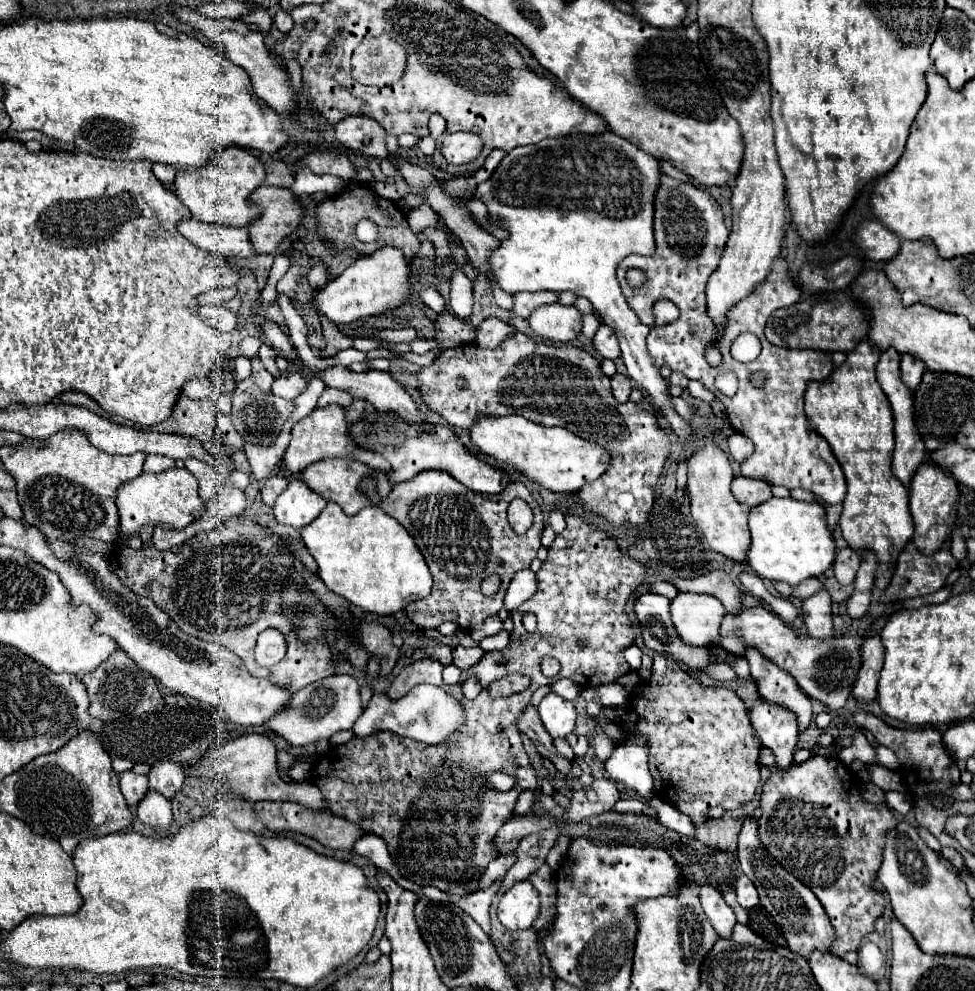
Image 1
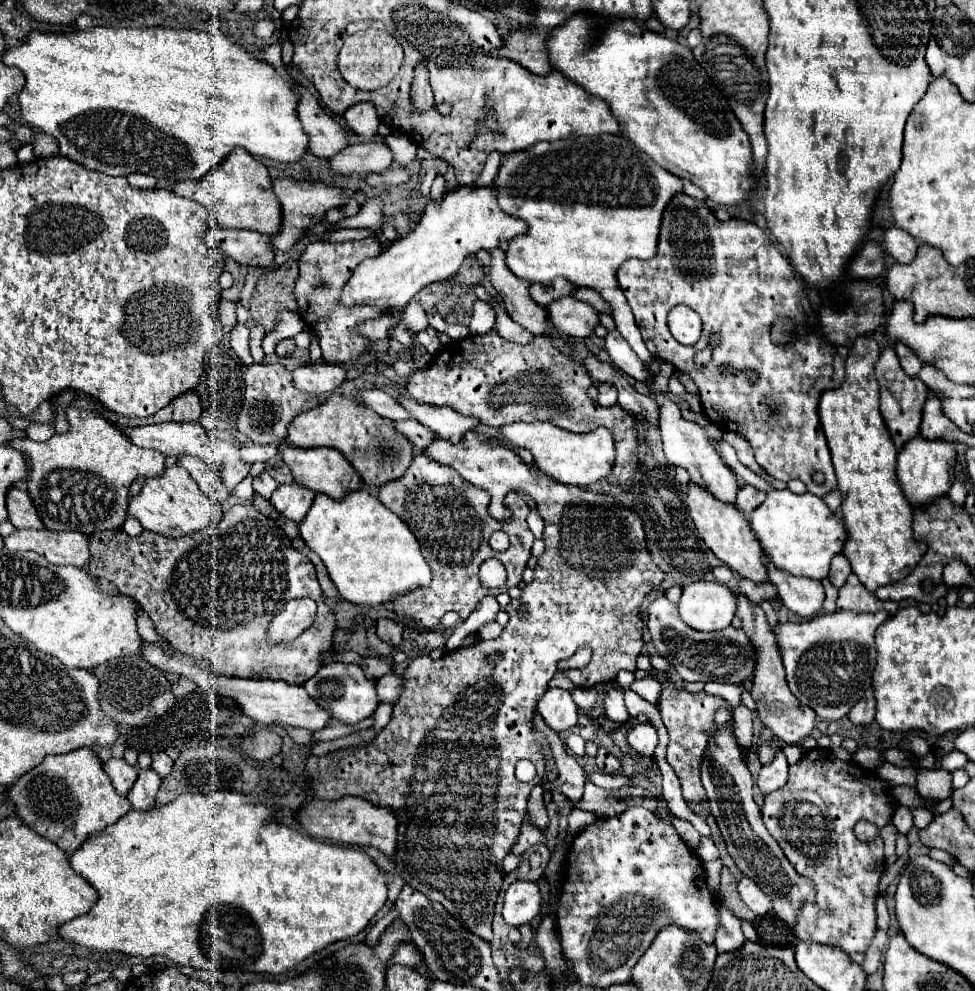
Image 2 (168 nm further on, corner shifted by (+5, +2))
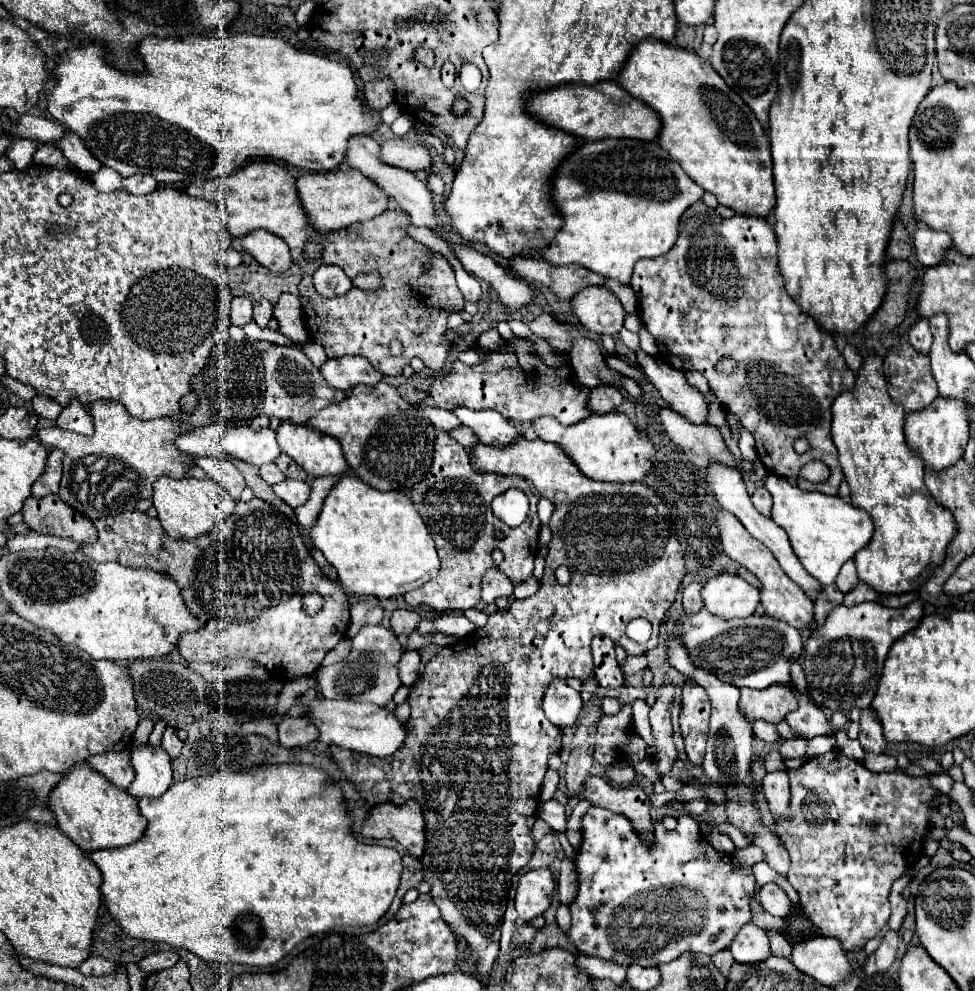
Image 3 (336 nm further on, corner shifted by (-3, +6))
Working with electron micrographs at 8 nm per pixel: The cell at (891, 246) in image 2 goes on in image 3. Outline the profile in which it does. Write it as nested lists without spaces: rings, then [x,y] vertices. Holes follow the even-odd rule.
[[[917,229],[915,231],[915,257],[925,265],[925,267],[935,267],[945,259],[947,249],[953,247],[953,241],[947,233],[943,231],[933,231],[933,229]]]

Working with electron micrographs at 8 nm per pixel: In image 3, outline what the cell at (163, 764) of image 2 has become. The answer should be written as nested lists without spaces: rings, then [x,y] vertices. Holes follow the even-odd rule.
[[[167,727],[165,729],[165,735],[163,735],[163,741],[161,741],[161,747],[171,755],[171,759],[175,759],[179,753],[181,753],[181,739],[177,737],[177,731],[173,727]]]

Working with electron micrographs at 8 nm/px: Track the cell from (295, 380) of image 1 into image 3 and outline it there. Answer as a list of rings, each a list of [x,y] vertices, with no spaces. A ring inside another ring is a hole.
[[[345,355],[337,359],[327,359],[321,365],[321,375],[331,387],[343,389],[343,391],[353,389],[357,385],[375,387],[383,379],[383,373],[377,371],[369,363],[369,359],[361,355]]]

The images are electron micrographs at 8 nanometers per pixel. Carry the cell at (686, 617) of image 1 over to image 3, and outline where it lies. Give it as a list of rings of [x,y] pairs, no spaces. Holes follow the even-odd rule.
[[[721,573],[709,579],[701,591],[705,609],[725,619],[749,617],[759,605],[759,589],[749,585],[739,575]]]

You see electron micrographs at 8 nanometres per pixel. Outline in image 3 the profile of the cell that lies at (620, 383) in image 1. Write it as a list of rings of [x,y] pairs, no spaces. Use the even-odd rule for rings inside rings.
[[[599,385],[599,387],[591,389],[587,405],[589,405],[589,411],[609,413],[609,411],[615,411],[621,405],[621,401],[623,401],[623,397],[621,397],[621,391],[617,387]]]

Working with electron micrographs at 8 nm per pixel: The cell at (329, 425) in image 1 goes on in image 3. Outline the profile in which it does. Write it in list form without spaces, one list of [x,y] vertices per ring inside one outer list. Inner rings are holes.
[[[357,385],[341,403],[329,405],[309,419],[309,425],[335,437],[353,473],[375,489],[391,491],[411,487],[423,481],[431,469],[437,429],[425,419],[425,413],[403,399],[393,385]]]

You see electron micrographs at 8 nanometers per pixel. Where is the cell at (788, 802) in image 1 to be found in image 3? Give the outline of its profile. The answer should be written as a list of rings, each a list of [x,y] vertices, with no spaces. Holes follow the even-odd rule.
[[[841,749],[807,759],[799,769],[789,769],[787,775],[791,781],[793,821],[775,823],[777,835],[791,855],[787,879],[799,893],[803,913],[821,929],[825,937],[839,939],[847,951],[863,947],[879,933],[883,925],[887,925],[891,915],[891,885],[907,869],[905,855],[915,855],[915,849],[917,853],[923,849],[925,833],[931,821],[931,803],[939,791],[927,777],[911,777],[903,771],[871,773],[863,763],[843,755]]]

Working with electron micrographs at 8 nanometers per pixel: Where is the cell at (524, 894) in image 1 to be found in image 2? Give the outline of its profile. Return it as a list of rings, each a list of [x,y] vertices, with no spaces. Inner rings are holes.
[[[515,881],[509,885],[503,901],[503,919],[513,927],[531,923],[541,913],[541,893],[533,881]]]

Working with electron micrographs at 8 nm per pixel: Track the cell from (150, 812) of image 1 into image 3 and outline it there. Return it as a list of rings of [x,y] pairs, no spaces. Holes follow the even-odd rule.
[[[149,743],[133,747],[131,767],[135,771],[135,779],[127,791],[133,797],[161,797],[173,783],[171,757],[161,747],[151,747]]]

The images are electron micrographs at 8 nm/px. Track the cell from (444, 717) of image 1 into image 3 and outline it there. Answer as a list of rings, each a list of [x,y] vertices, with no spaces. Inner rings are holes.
[[[409,649],[403,653],[401,663],[399,663],[399,675],[401,675],[401,683],[403,685],[413,685],[419,677],[419,661],[421,661],[421,653],[419,649]]]

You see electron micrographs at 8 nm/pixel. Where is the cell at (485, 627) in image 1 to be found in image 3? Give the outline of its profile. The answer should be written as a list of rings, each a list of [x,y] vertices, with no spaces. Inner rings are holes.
[[[497,565],[485,571],[483,575],[483,599],[491,605],[497,597],[509,597],[513,593],[513,583],[503,575]]]

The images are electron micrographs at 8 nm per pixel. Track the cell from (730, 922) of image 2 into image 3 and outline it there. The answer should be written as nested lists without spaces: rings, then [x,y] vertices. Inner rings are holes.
[[[747,923],[737,937],[733,939],[729,951],[733,953],[737,963],[759,963],[771,955],[769,937],[763,929],[753,923]]]

